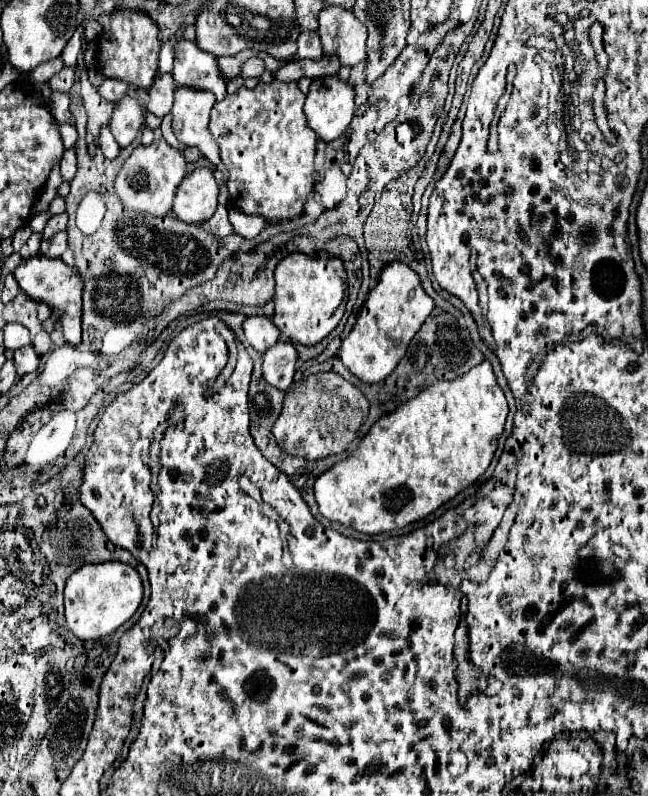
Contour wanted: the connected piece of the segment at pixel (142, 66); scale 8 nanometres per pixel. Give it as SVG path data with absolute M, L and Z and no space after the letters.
M115 8L109 14L101 14L97 22L103 26L103 32L97 44L97 60L99 60L101 72L107 78L125 80L125 82L131 82L135 88L149 90L157 74L157 54L161 46L159 28L153 22L153 18L139 10Z

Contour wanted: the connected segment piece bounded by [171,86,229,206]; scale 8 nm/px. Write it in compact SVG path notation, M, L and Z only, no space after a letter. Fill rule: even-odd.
M177 86L177 88L175 88L173 110L171 110L171 116L173 116L173 132L175 132L175 136L177 136L181 142L185 142L187 146L197 146L197 148L201 150L201 154L203 154L205 158L209 158L209 160L215 164L216 169L223 173L224 178L219 185L220 193L218 202L226 206L229 200L227 189L228 172L220 159L219 148L215 146L215 140L211 138L211 132L207 130L207 126L209 126L209 112L211 112L213 104L215 104L215 96L213 96L213 94L207 94L207 90L187 90L187 86Z

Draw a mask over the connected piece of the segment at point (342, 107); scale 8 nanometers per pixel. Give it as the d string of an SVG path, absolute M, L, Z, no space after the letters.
M325 76L311 82L305 98L307 124L323 142L339 138L353 118L355 90L337 76Z

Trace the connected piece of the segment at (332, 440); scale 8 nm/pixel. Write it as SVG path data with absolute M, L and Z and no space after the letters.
M319 372L295 382L283 400L283 410L273 424L273 436L277 444L305 460L319 460L329 454L341 454L357 438L361 424L369 414L369 402L343 376L335 372Z

